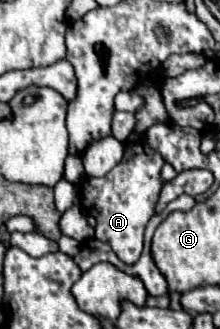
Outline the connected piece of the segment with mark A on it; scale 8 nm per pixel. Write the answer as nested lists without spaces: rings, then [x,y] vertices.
[[[144,140],[126,142],[124,158],[118,166],[114,166],[102,178],[84,178],[80,204],[86,214],[96,218],[96,238],[110,244],[120,260],[132,264],[138,260],[142,252],[144,228],[154,214],[154,206],[158,202],[160,190],[164,186],[160,178],[160,170],[164,166],[164,158],[152,150]]]

